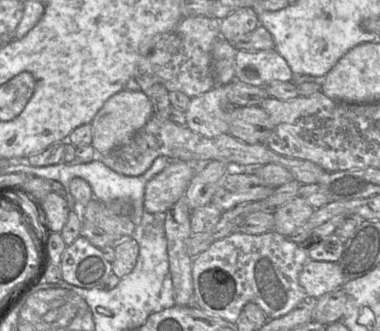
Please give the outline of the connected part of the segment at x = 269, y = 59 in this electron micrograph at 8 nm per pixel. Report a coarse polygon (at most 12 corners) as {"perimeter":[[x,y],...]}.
{"perimeter":[[236,51],[235,80],[253,86],[290,82],[276,51]]}

